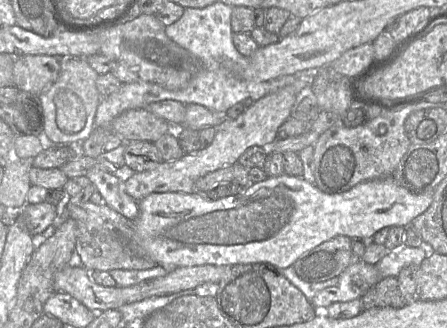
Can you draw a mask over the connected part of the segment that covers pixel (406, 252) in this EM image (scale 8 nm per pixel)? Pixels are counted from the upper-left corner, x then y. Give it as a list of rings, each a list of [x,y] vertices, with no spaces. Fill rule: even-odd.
[[[422,240],[419,247],[409,247],[404,244],[387,251],[386,255],[377,263],[381,278],[395,276],[408,265],[420,266],[422,261],[430,255],[428,245]]]

